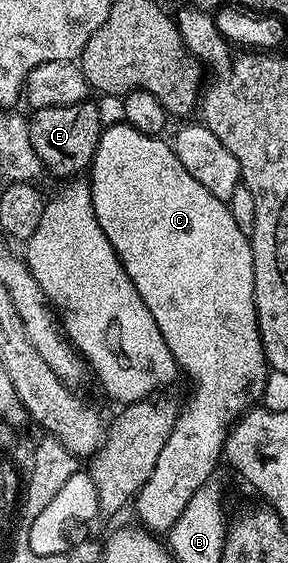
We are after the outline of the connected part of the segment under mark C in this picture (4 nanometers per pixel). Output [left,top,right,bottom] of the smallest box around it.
[90,122,270,534]

